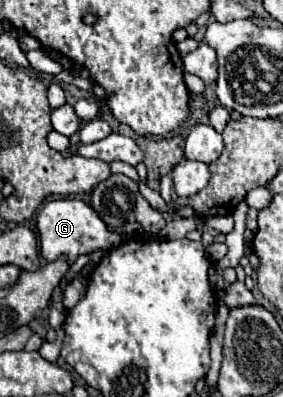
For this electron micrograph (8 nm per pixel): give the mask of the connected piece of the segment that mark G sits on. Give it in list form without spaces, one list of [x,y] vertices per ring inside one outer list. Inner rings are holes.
[[[56,199],[46,203],[36,217],[36,227],[40,233],[40,255],[44,261],[56,261],[64,257],[72,265],[82,253],[90,253],[94,249],[108,251],[122,241],[118,233],[108,231],[106,223],[88,203],[78,199]]]

